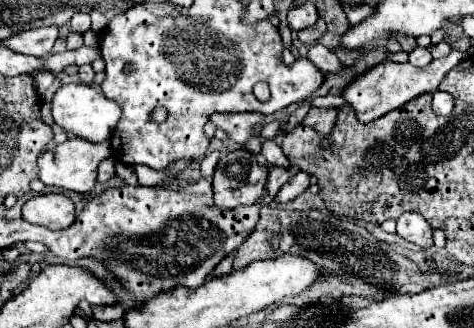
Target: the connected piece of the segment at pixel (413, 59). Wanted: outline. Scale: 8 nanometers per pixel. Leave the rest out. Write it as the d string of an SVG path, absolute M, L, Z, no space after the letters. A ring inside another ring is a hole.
M417 47L415 51L409 53L409 63L411 63L411 65L423 67L423 65L429 65L431 61L433 61L433 57L431 57L431 51L429 51L429 49L421 49L421 47Z

